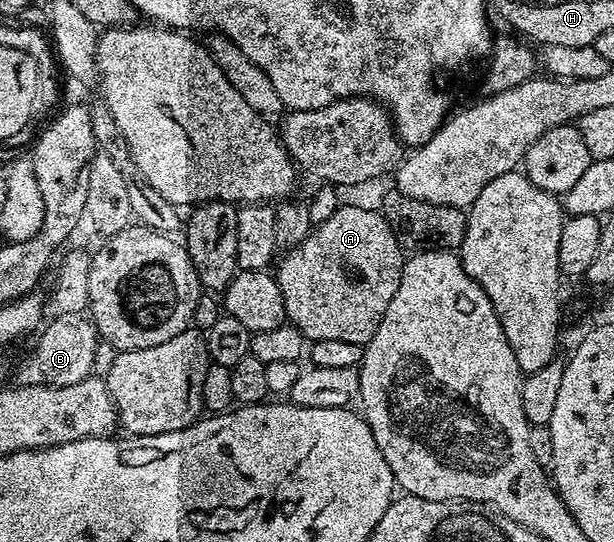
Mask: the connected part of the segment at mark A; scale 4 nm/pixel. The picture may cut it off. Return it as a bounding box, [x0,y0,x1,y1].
[277,204,405,346]

